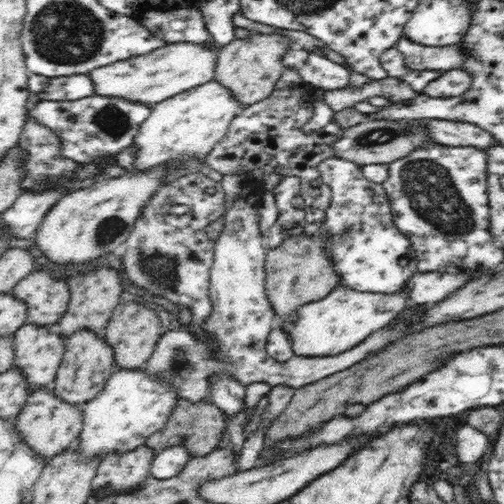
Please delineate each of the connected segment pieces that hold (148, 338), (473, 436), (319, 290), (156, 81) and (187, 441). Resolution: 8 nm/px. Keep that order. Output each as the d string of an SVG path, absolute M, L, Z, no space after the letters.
M126 302L119 304L113 312L105 328L103 337L113 348L115 366L119 369L141 369L147 358L153 353L156 341L164 334L160 317L154 312L154 307L149 302Z
M468 425L460 428L453 444L460 465L469 466L477 462L484 456L489 441L490 437L488 435L479 432L472 426Z
M323 230L306 236L296 234L289 236L273 249L267 249L265 258L265 293L276 314L284 321L293 321L297 317L297 308L301 304L322 300L334 287L340 286L339 276L325 252L325 234Z
M168 43L149 54L138 56L134 60L124 60L104 68L90 71L90 80L94 82L94 92L106 98L125 98L132 102L150 106L186 92L190 88L206 84L214 78L216 60L220 48L204 47L189 43Z
M180 399L176 408L172 410L165 428L150 436L145 445L155 453L166 450L170 446L183 446L192 457L204 457L219 445L222 436L227 431L227 422L226 415L214 405L214 402L188 403Z

